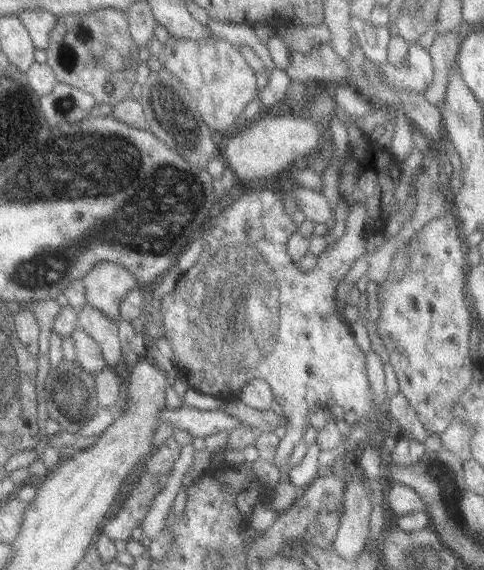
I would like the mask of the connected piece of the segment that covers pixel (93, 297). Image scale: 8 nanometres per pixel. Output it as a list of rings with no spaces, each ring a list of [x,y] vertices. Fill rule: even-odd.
[[[102,262],[91,267],[82,277],[81,282],[84,288],[85,303],[90,307],[97,309],[102,315],[108,319],[118,320],[119,311],[118,304],[122,296],[136,287],[135,279],[121,265],[112,264],[110,262]]]

